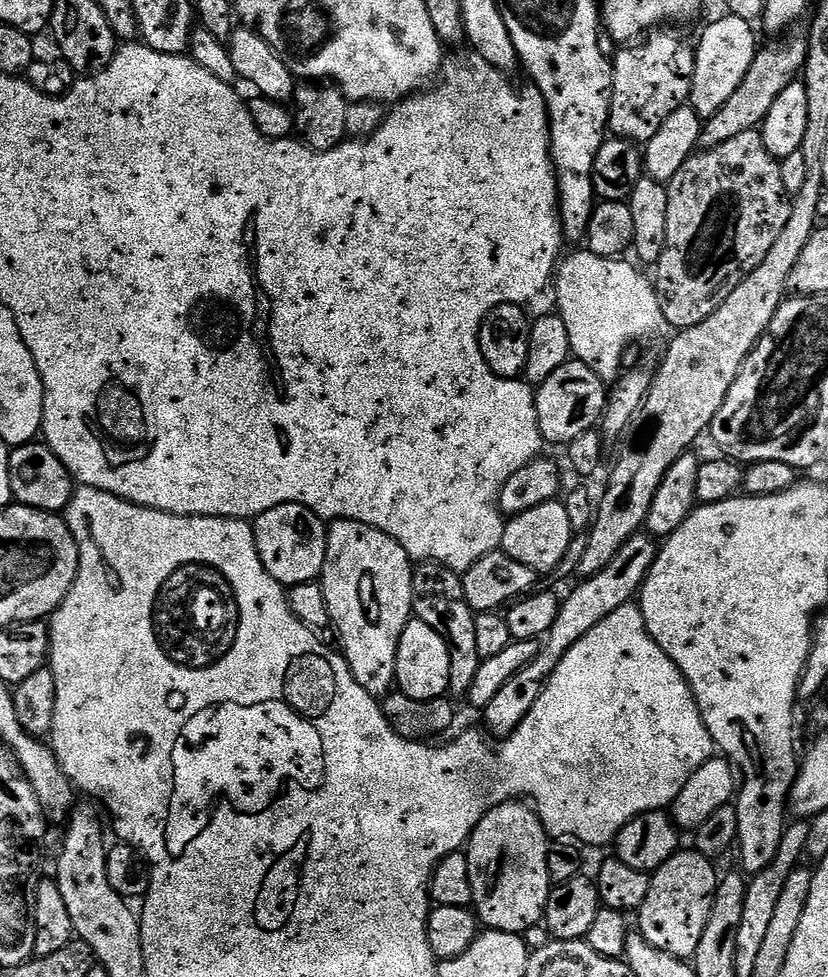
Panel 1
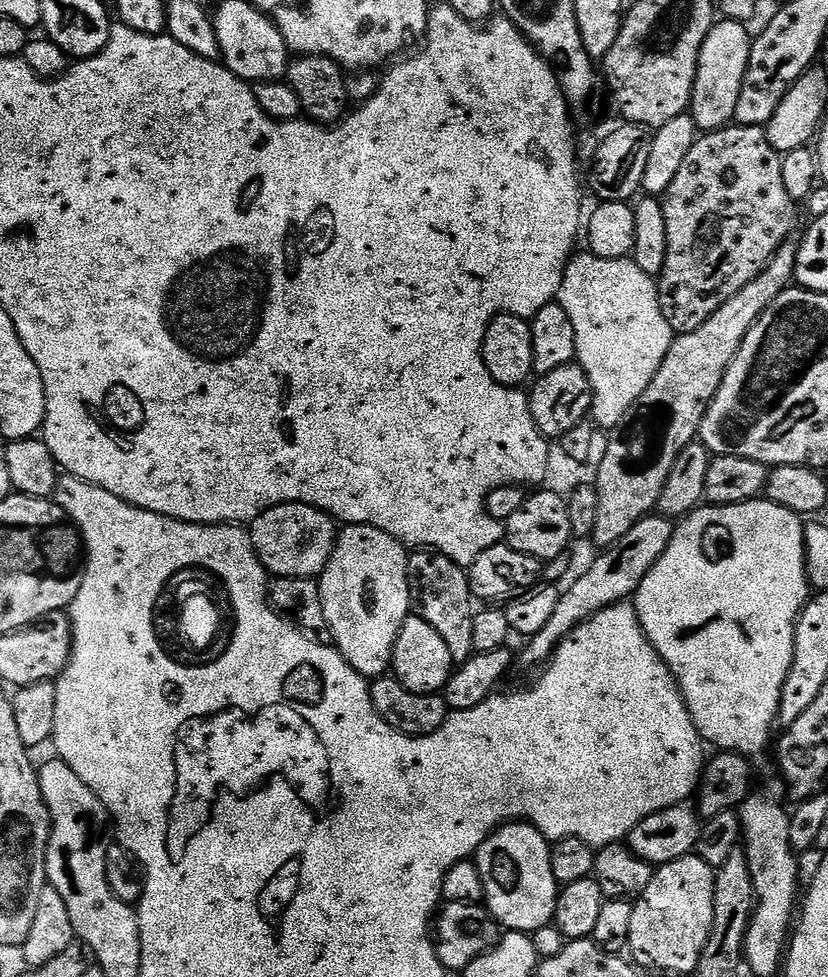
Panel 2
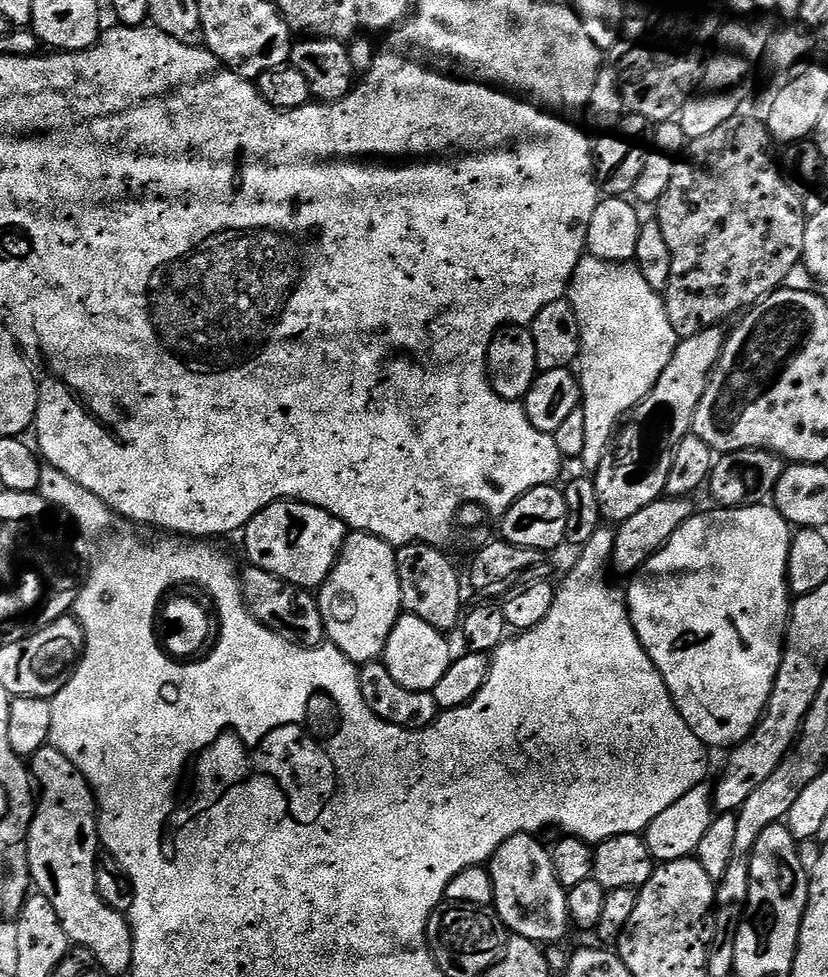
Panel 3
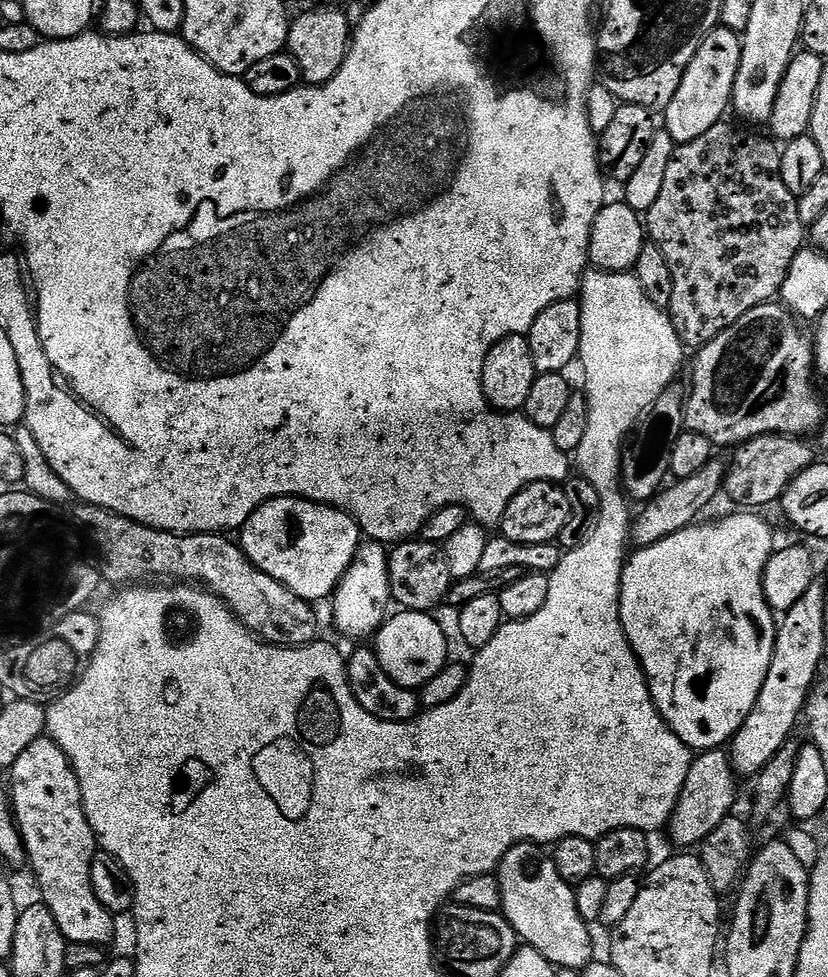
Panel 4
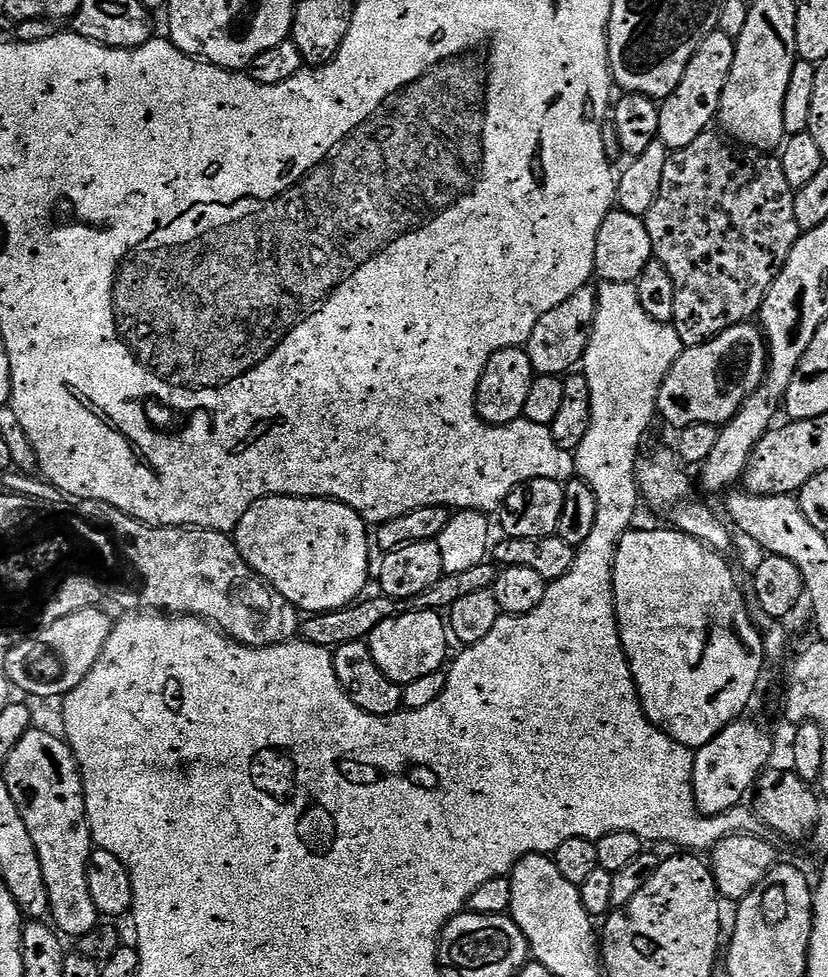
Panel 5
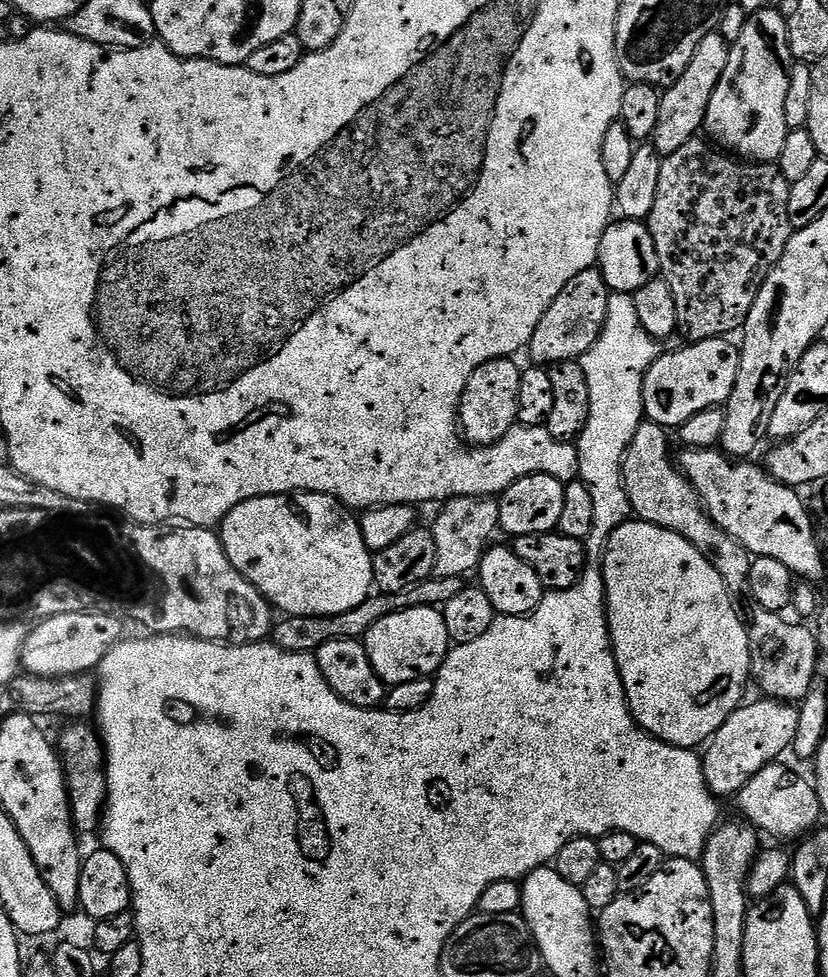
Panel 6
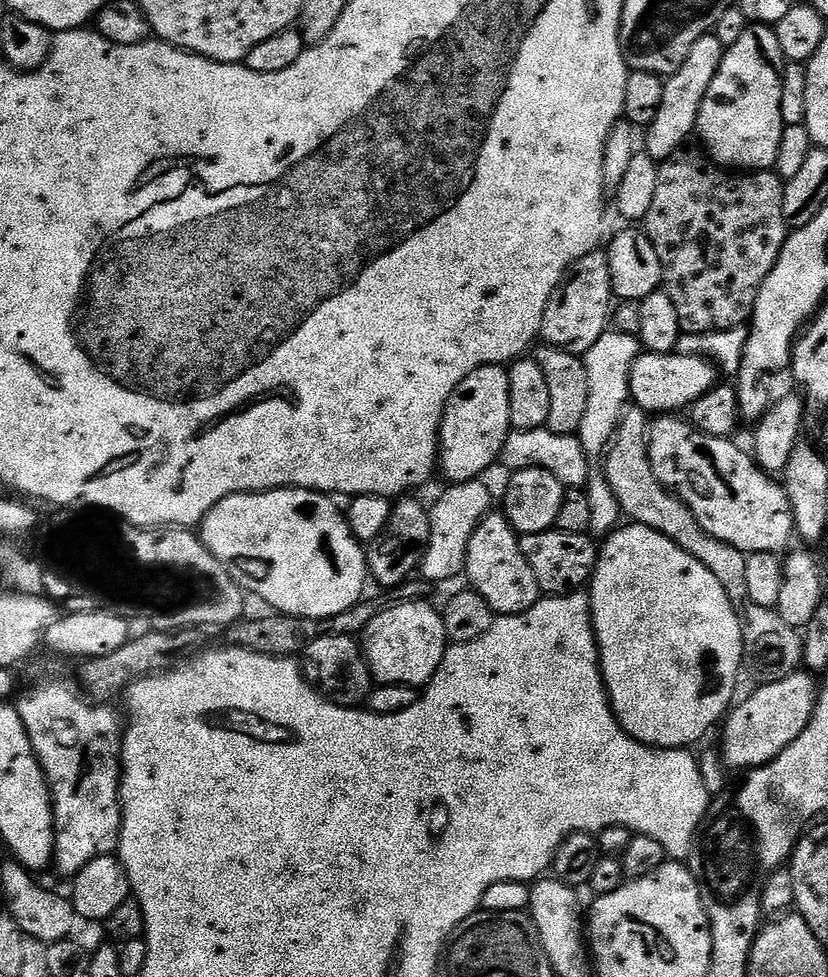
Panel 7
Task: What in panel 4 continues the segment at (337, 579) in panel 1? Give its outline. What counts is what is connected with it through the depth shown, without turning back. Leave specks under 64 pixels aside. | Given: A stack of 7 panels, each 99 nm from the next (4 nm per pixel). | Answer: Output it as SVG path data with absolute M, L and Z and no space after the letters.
M379 542L361 543L360 549L354 554L354 562L350 562L346 574L330 597L336 628L342 635L356 640L352 642L367 641L364 640L367 636L368 639L375 637L389 615L388 604L393 603L388 573L389 555L389 549Z

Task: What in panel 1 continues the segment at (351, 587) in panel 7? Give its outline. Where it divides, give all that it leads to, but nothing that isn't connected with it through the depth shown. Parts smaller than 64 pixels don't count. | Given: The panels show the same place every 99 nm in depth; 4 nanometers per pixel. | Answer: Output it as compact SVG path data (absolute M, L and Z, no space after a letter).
M301 504L274 506L274 510L266 510L266 514L256 517L252 529L262 566L266 566L276 581L285 586L319 581L326 562L328 524L309 508Z

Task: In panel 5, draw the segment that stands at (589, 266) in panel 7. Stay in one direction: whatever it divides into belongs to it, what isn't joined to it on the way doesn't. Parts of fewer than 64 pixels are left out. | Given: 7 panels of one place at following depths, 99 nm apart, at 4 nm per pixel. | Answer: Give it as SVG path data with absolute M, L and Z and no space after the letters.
M589 286L570 294L566 302L554 306L542 318L538 318L538 326L534 326L534 334L530 334L526 351L532 370L536 376L563 377L571 373L572 368L584 359L584 351L592 333L592 323L596 317L596 288Z

